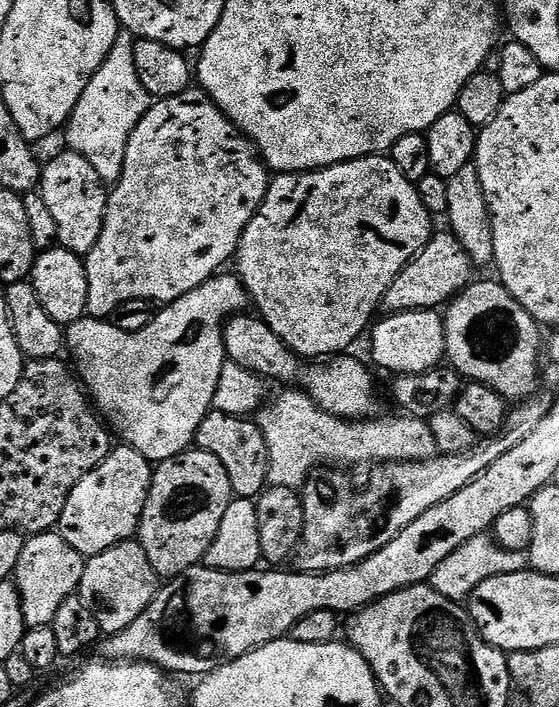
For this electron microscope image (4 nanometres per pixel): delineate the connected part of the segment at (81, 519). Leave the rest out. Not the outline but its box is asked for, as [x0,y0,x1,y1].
[60,446,153,558]

